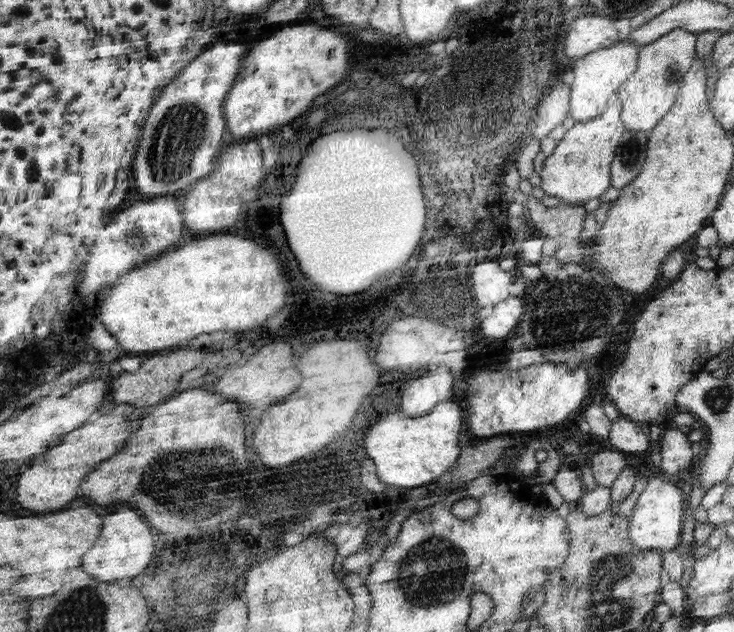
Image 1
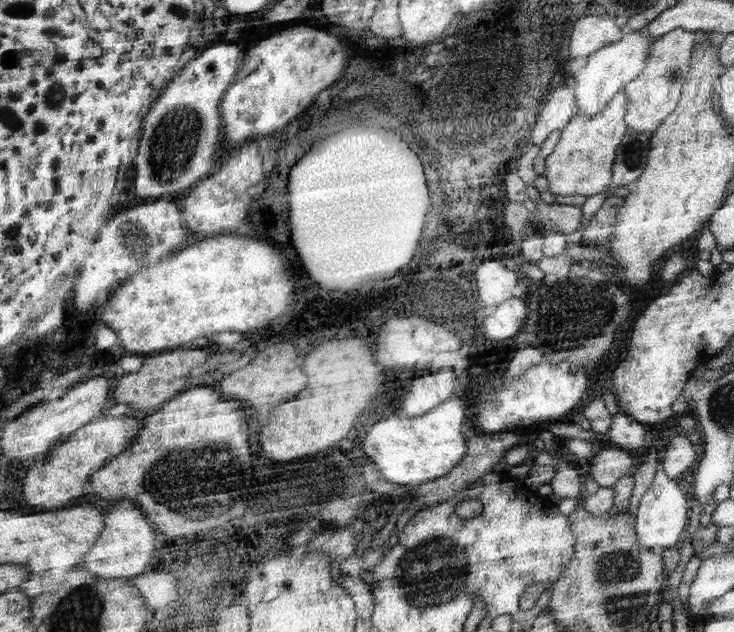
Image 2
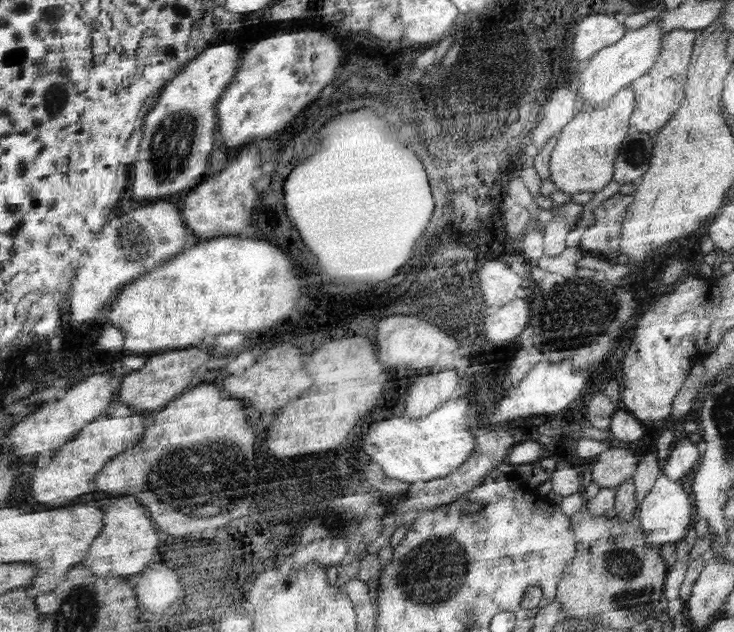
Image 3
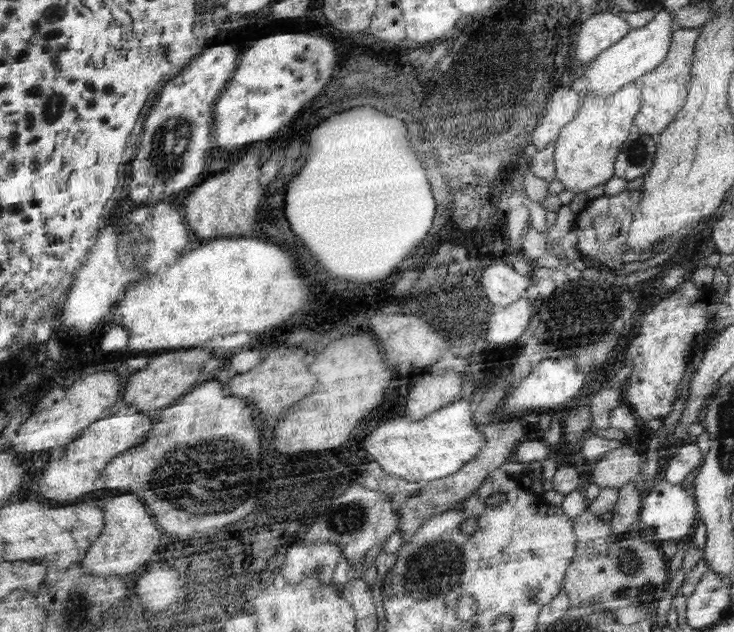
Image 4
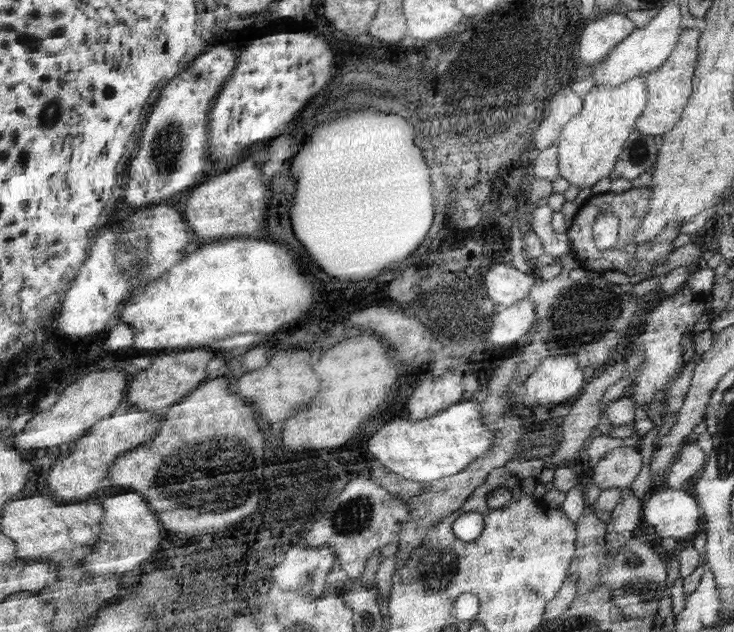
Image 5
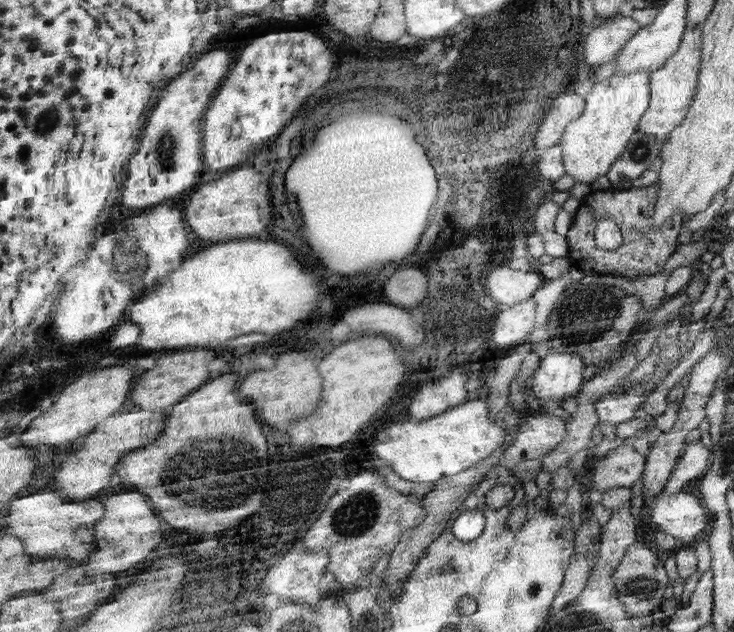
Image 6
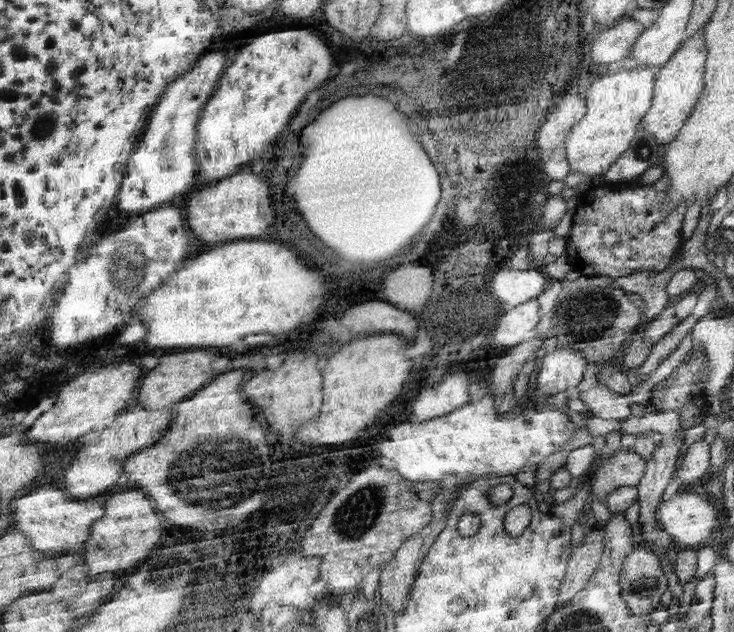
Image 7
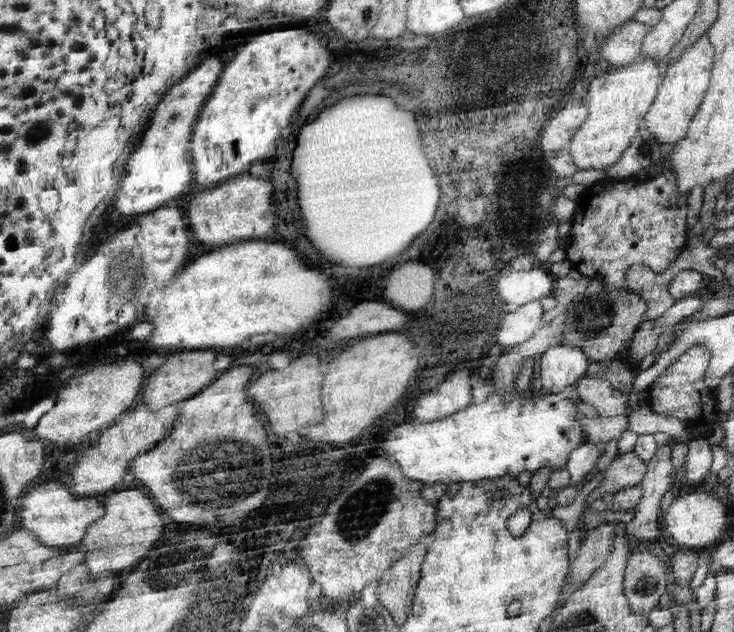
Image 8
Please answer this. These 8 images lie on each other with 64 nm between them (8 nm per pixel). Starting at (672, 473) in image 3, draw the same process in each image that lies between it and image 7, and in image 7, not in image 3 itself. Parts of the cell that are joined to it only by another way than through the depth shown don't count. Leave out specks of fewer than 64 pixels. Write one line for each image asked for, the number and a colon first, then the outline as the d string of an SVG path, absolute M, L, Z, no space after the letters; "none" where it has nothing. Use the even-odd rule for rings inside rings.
4: M683 442L671 450L671 458L663 468L663 476L673 484L681 484L697 468L701 468L701 448L697 444Z
5: M697 442L685 444L683 450L679 452L679 458L669 468L669 472L665 476L665 482L671 488L681 488L689 478L693 478L695 474L703 472L701 470L703 462L707 462L707 454L701 452L701 448L697 446Z
6: M701 442L687 446L687 450L685 450L685 454L681 456L677 468L673 470L673 476L671 476L665 492L667 492L667 494L677 494L677 492L681 492L683 486L687 486L691 480L695 480L697 476L701 478L703 472L709 468L709 456L711 456L711 450L705 448Z
7: M695 442L693 446L689 446L689 452L681 458L679 470L677 470L675 478L671 480L669 488L665 490L665 498L663 500L671 500L673 496L677 496L677 492L679 492L679 488L683 484L697 482L699 478L705 478L709 472L711 472L711 466L709 466L709 444Z

